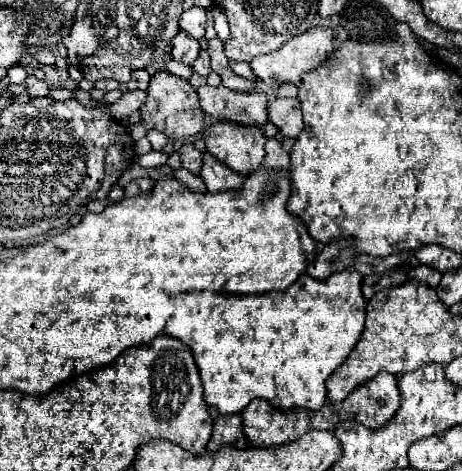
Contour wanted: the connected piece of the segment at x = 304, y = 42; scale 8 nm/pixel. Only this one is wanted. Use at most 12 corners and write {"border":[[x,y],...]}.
{"border":[[312,28],[250,62],[274,86],[302,82],[334,50],[330,28]]}

